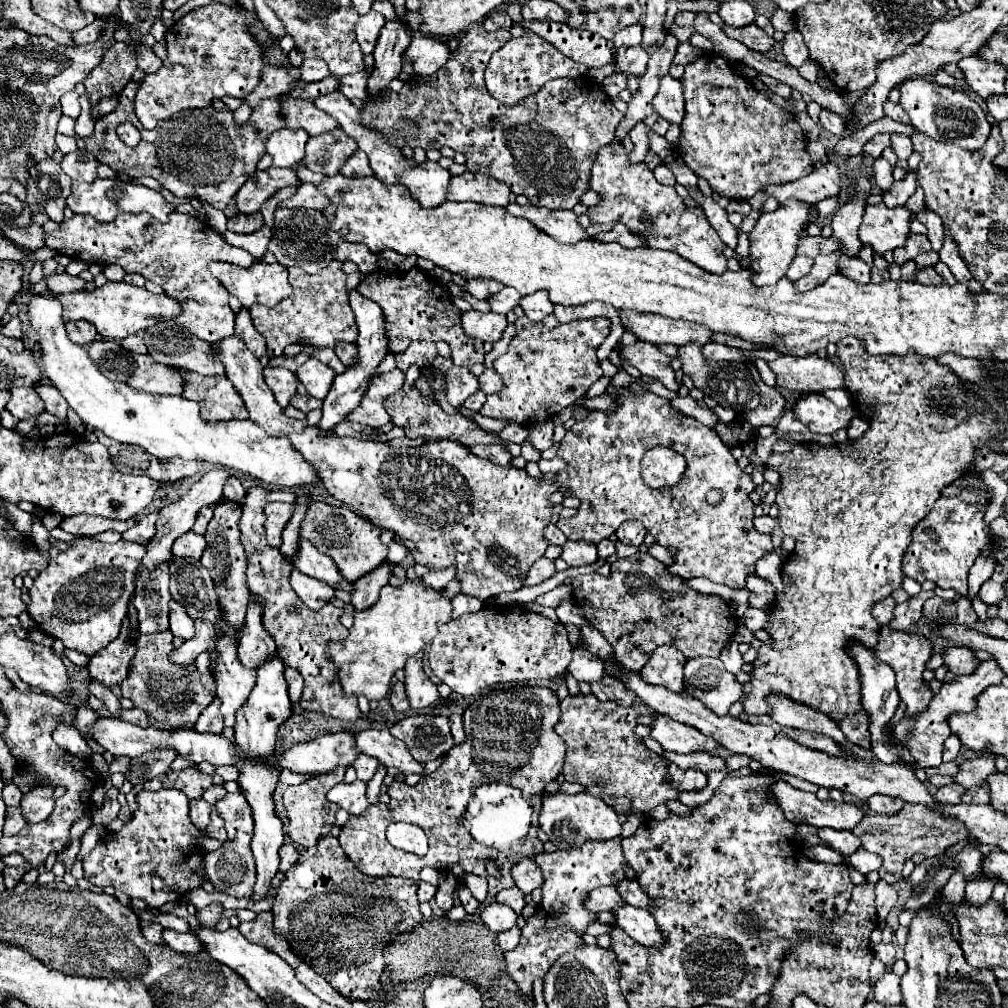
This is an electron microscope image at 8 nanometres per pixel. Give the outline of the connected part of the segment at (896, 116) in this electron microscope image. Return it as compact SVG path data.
M886 102L884 104L884 114L886 116L890 116L892 120L896 120L896 122L902 122L902 124L908 124L910 120L908 120L908 114L900 108L900 104L894 104L894 102Z

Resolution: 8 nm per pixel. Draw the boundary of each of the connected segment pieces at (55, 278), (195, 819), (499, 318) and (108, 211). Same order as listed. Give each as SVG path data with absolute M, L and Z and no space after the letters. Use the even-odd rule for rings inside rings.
M66 272L46 276L46 284L52 292L60 292L60 294L72 294L86 288L86 280L82 280L80 276L70 276Z
M190 800L190 820L196 828L206 830L208 822L210 822L210 810L212 804L204 802L204 800Z
M470 310L462 314L462 328L470 338L482 342L496 342L502 338L502 332L506 328L506 316L494 312Z
M96 178L92 184L88 182L72 182L72 194L68 196L68 208L74 214L88 214L96 218L98 222L112 222L122 212L148 212L160 222L168 222L168 216L172 212L172 204L164 200L164 196L156 190L150 190L140 184L126 184L114 178Z

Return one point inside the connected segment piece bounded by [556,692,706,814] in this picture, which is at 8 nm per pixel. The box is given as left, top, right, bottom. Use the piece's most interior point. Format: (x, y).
(603, 756)

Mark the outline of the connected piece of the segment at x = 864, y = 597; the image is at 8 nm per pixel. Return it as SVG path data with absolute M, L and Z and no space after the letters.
M852 340L838 342L836 356L838 356L842 372L844 372L844 388L852 396L852 406L856 408L856 412L864 420L868 420L870 428L864 432L862 438L848 440L848 442L842 442L842 444L830 444L830 446L822 446L818 442L798 442L798 440L792 440L792 438L784 438L786 442L790 442L792 450L784 452L784 454L776 454L774 452L770 456L770 460L768 460L768 468L778 470L780 476L782 476L782 486L780 486L780 492L776 494L776 504L780 508L778 522L780 522L780 528L782 528L782 532L786 536L794 536L796 538L796 548L794 548L790 560L786 564L782 564L782 582L784 582L786 598L780 600L778 604L774 604L774 612L776 614L772 614L770 622L764 626L772 634L774 644L762 644L762 648L758 648L758 658L756 658L754 670L752 670L754 678L750 682L752 690L750 690L750 696L744 700L744 712L748 712L748 714L768 714L768 704L764 700L768 696L768 692L786 694L786 696L790 696L796 702L808 704L808 706L812 706L812 708L832 716L832 720L836 720L836 722L842 720L846 714L862 710L858 668L856 668L854 660L844 652L844 646L852 638L856 638L858 642L866 644L868 648L874 648L878 644L880 624L872 618L870 608L872 608L872 604L876 600L884 600L896 588L900 588L902 576L904 576L902 574L902 560L904 560L904 554L908 550L910 534L912 534L914 526L932 510L934 502L940 498L940 494L942 494L942 490L946 486L950 486L952 482L962 478L968 468L974 468L974 462L978 458L978 446L990 444L996 438L998 430L1000 430L1000 420L998 420L996 410L986 400L982 400L978 392L968 390L958 374L954 374L948 366L938 364L934 358L916 356L914 352L910 352L908 356L868 356L866 352L856 348L856 344Z

